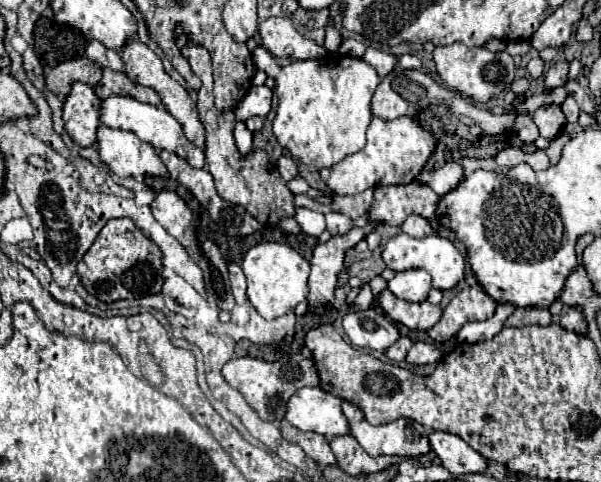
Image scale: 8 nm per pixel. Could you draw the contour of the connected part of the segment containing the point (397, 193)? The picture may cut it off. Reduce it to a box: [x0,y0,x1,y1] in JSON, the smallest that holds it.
[369,182,439,226]

